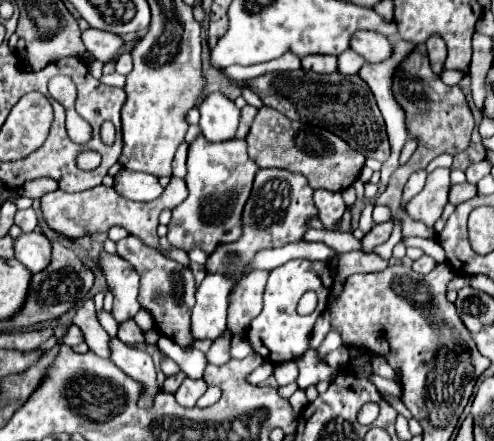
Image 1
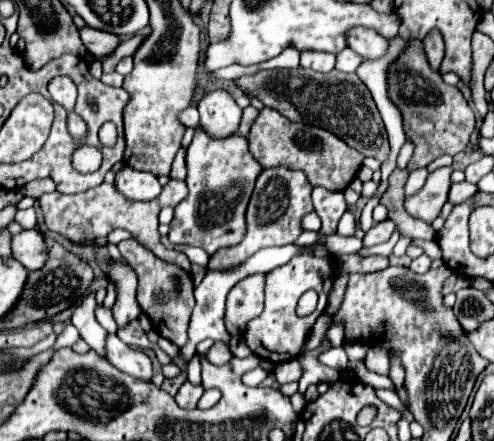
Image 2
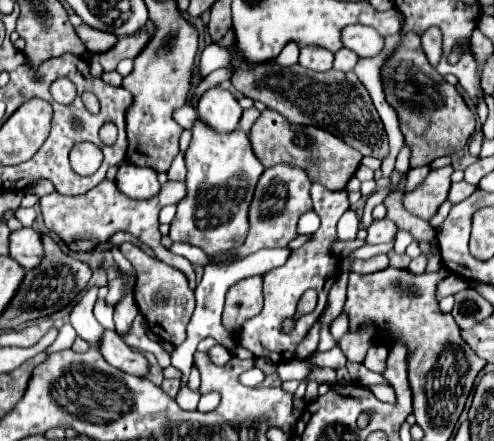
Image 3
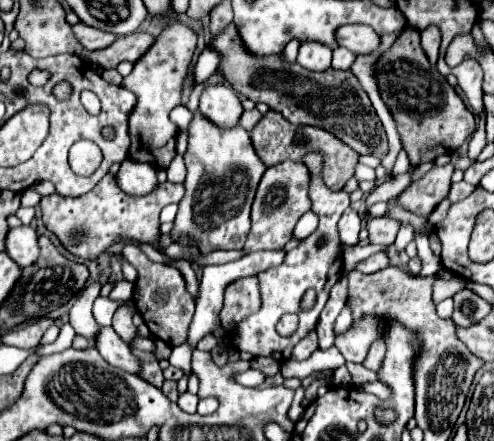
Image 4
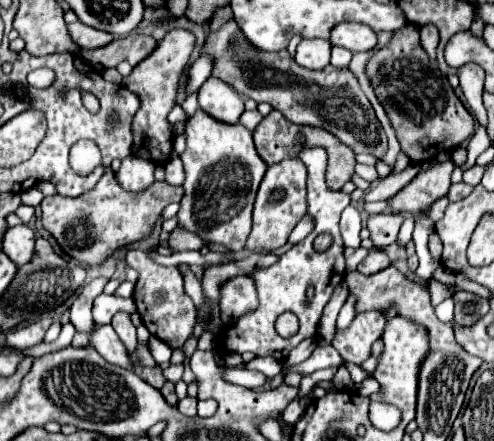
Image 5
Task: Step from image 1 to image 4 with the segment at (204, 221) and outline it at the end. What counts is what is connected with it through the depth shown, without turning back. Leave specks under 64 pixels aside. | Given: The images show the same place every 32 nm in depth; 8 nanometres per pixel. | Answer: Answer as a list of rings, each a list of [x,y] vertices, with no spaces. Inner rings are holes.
[[[200,112],[188,126],[188,150],[182,156],[186,164],[186,194],[174,220],[172,238],[190,234],[200,240],[200,252],[240,250],[250,232],[250,208],[266,166],[258,158],[250,132],[242,126],[220,128]]]

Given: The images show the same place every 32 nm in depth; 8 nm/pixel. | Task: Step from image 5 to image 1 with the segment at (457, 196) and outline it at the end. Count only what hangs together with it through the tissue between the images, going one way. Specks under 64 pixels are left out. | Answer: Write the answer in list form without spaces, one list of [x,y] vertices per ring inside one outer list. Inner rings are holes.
[[[464,182],[464,184],[454,184],[452,188],[450,188],[450,204],[462,204],[462,202],[466,202],[468,198],[472,198],[472,196],[476,196],[478,192],[476,192],[476,186],[474,184],[470,184],[470,182]]]

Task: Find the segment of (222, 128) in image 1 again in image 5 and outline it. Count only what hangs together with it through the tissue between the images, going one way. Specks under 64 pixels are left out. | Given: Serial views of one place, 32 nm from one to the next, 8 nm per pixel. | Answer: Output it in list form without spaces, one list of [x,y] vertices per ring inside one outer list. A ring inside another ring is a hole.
[[[210,76],[198,90],[198,102],[204,112],[216,116],[218,120],[236,124],[244,112],[244,102],[236,90],[232,90],[220,78]]]

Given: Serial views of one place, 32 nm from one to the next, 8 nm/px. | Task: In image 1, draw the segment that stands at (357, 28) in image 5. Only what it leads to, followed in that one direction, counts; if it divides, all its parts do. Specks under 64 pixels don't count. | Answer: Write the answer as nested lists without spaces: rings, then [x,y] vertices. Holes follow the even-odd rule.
[[[370,30],[354,32],[354,36],[350,38],[350,48],[358,52],[366,62],[380,62],[392,52],[392,44],[388,42],[388,38]]]

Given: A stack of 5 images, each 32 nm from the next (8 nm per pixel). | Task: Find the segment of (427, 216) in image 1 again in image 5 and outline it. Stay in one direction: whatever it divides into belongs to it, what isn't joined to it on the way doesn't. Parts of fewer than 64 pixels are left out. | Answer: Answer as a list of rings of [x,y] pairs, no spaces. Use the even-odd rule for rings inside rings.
[[[450,160],[434,162],[428,170],[420,172],[410,184],[406,184],[398,194],[388,198],[386,200],[388,208],[396,212],[412,212],[412,214],[430,208],[434,200],[438,200],[448,192],[452,170],[454,164]]]

